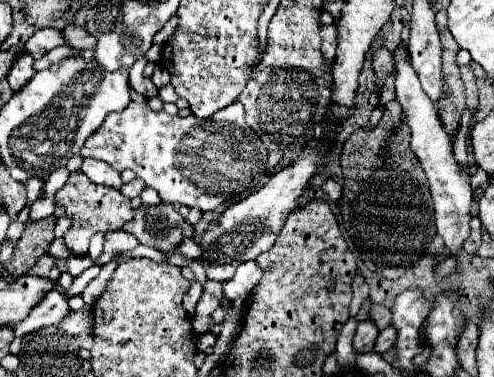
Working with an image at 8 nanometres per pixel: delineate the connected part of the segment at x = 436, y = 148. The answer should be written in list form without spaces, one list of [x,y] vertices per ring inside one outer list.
[[[403,45],[395,49],[395,67],[397,67],[397,101],[403,107],[405,123],[411,129],[411,149],[421,161],[421,167],[429,179],[429,189],[431,189],[431,199],[435,205],[435,219],[437,219],[437,235],[445,241],[445,247],[451,251],[459,251],[465,239],[469,237],[469,209],[473,203],[473,189],[469,187],[469,175],[461,171],[461,167],[453,159],[453,145],[449,135],[445,135],[445,129],[441,127],[439,115],[435,111],[435,105],[431,99],[425,95],[425,91],[419,85],[417,73],[413,71],[407,51]]]

